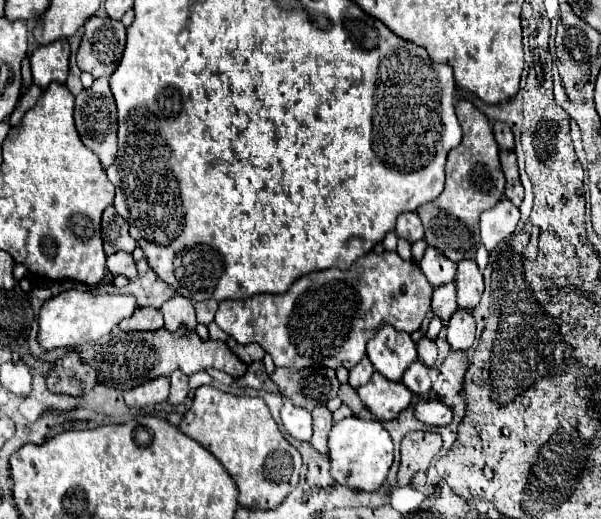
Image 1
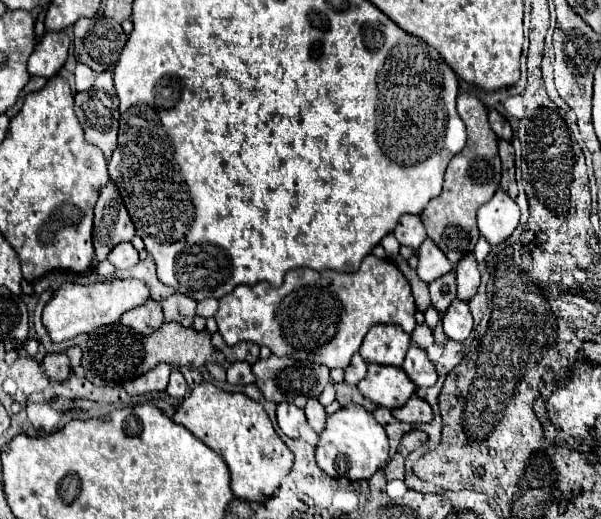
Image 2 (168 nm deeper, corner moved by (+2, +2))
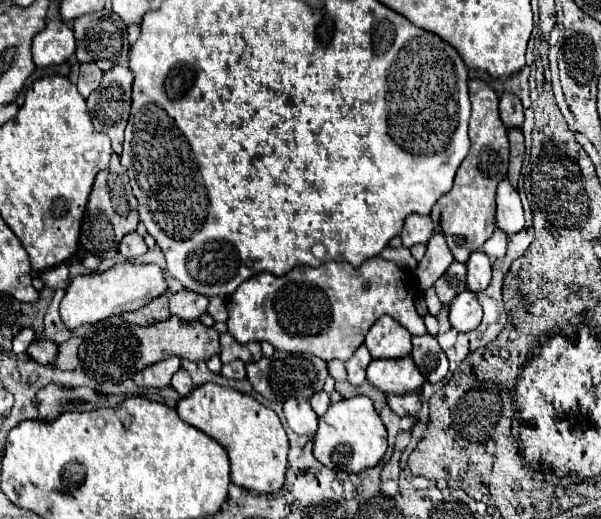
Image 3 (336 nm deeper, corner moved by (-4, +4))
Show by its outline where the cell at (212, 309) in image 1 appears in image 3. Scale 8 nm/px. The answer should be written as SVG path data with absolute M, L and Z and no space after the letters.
M212 296L208 310L206 310L216 322L226 322L226 308L224 308L224 300L220 296Z

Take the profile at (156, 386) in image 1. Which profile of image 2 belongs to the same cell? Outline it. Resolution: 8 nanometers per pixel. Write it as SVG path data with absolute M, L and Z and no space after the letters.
M160 364L148 370L146 374L130 380L124 388L128 394L148 394L148 392L162 392L168 386L168 376L170 376L170 364Z

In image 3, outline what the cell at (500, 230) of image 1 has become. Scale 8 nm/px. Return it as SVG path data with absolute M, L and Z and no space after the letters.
M502 180L496 190L496 228L512 236L524 228L524 210L518 192L508 180Z

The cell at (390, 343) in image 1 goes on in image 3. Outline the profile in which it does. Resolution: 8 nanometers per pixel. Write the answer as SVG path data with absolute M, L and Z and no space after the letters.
M382 316L366 334L366 346L372 358L404 358L410 356L410 332L390 316Z

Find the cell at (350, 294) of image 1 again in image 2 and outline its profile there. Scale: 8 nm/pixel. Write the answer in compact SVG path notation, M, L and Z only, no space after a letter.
M368 254L354 274L296 268L284 276L280 288L268 282L236 286L220 300L214 320L228 346L248 340L268 346L276 356L300 356L300 360L328 368L346 368L370 326L392 322L402 326L406 334L412 334L416 326L414 312L414 296L404 274L390 260Z

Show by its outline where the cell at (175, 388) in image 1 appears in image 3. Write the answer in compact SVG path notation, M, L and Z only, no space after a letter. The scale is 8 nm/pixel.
M180 368L180 370L174 374L174 378L172 378L172 388L174 388L180 396L188 396L188 394L190 394L190 390L192 390L192 380L190 380L190 374L188 374L184 368Z

